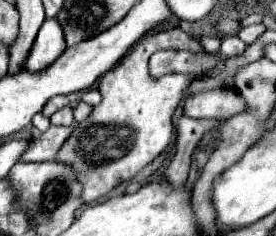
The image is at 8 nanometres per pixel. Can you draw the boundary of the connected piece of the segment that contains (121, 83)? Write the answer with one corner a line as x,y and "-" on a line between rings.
179,27
145,35
107,75
101,77
99,87
103,87
103,101
85,121
73,125
69,141
63,145
55,159
75,167
79,181
83,183
83,201
87,205
105,197
119,183
131,181
171,143
173,113
195,75
173,73
153,81
147,71
147,61
155,51
183,47
195,55
203,53
203,47
195,41
195,37
181,31

